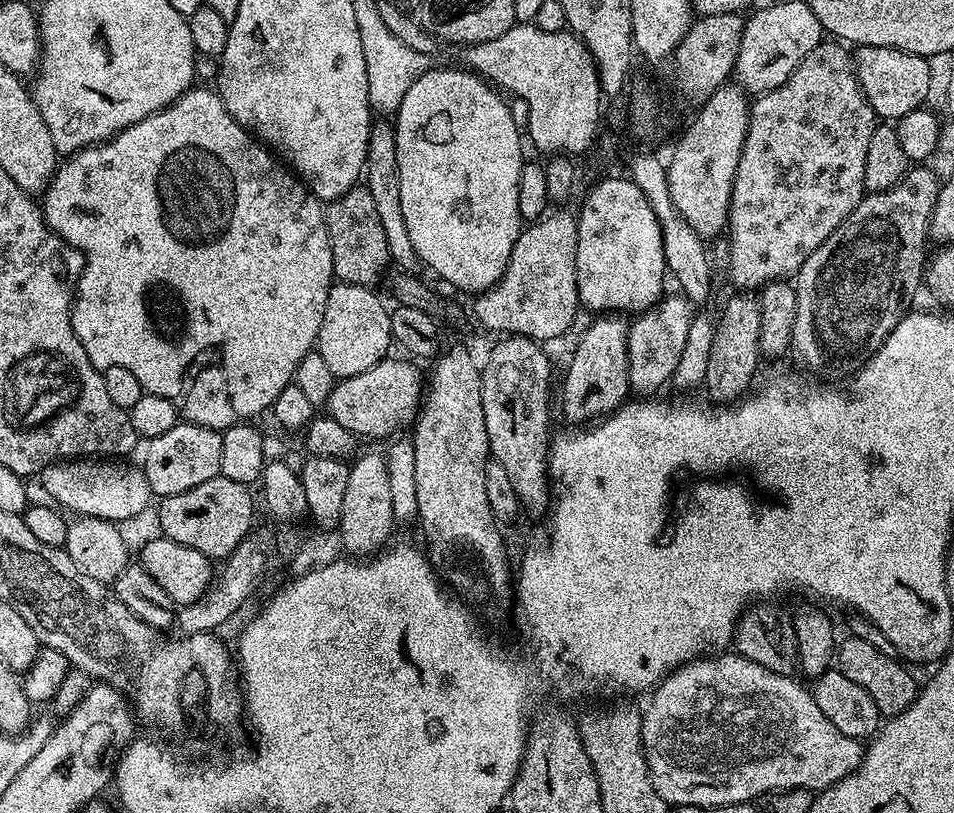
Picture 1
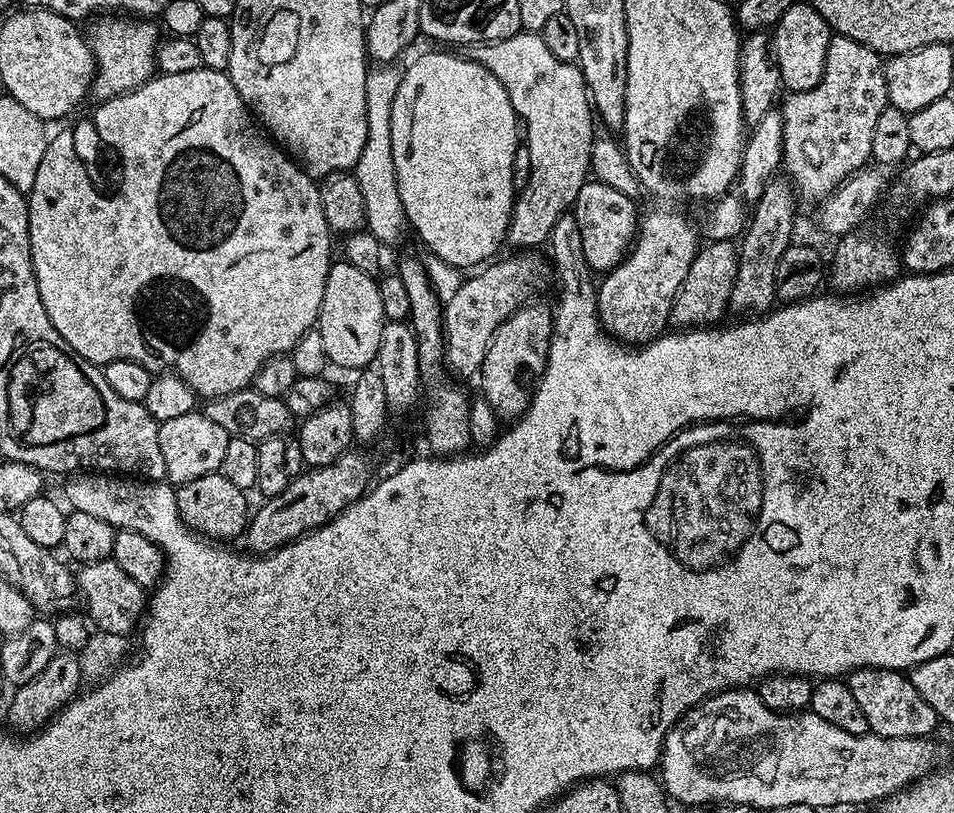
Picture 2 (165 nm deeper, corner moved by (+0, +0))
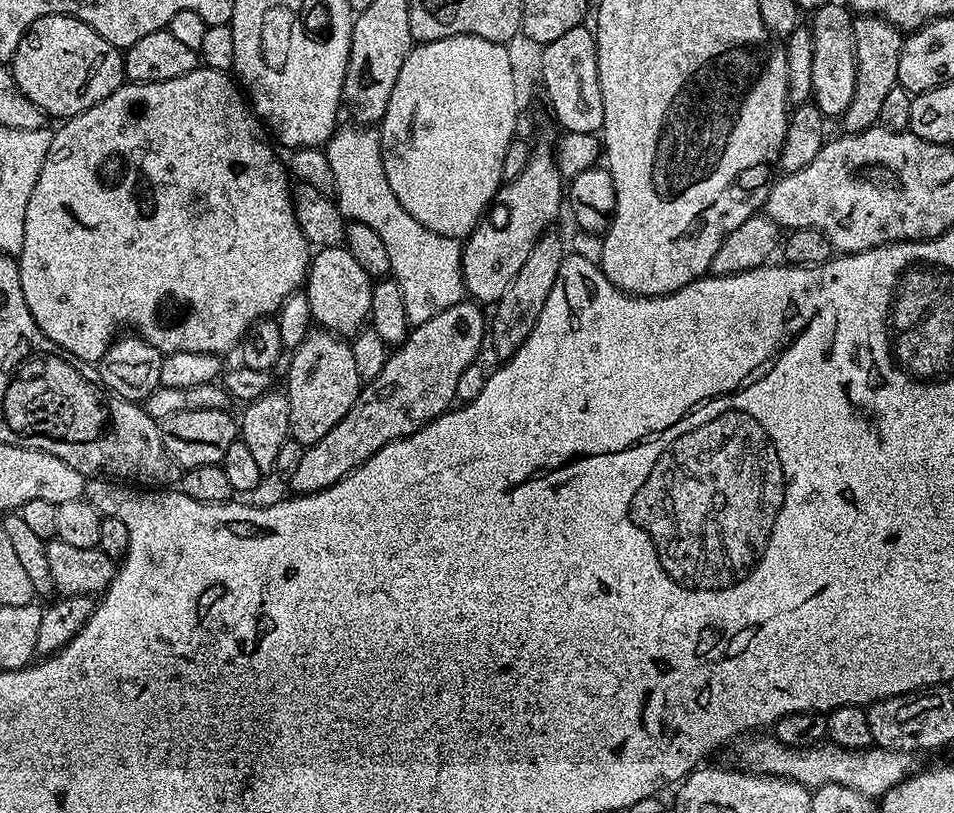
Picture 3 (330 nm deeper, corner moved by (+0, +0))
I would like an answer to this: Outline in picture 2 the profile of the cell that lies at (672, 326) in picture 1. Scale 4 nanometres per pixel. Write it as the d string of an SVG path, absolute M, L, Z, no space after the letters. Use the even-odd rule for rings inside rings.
M714 240L705 243L690 262L690 270L672 303L673 325L688 330L715 325L715 320L729 307L731 290L738 273L737 245L731 240Z

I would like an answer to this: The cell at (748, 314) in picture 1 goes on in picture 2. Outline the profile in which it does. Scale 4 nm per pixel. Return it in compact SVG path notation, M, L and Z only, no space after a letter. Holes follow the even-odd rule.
M782 176L772 177L763 189L763 194L755 202L754 214L738 242L738 273L731 290L729 309L741 316L767 313L776 302L776 274L778 259L793 243L794 208L798 205L795 188L791 181Z

